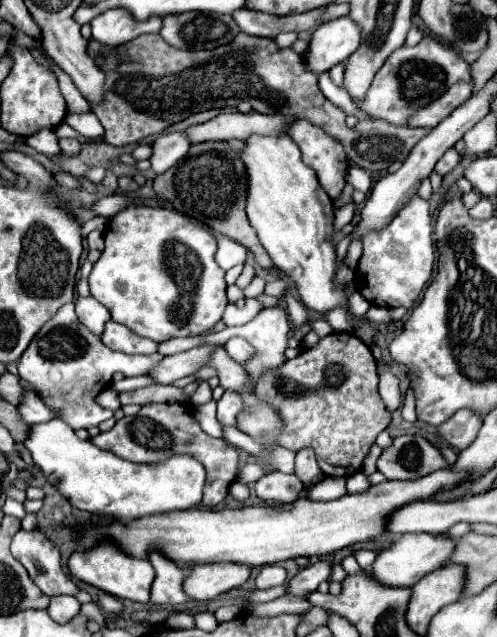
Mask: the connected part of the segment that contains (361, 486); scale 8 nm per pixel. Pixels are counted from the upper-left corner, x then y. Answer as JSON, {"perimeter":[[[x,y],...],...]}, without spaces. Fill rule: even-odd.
{"perimeter":[[[358,474],[354,478],[346,478],[346,480],[348,480],[348,492],[350,494],[358,494],[358,492],[362,492],[362,490],[366,490],[370,486],[364,474]]]}

